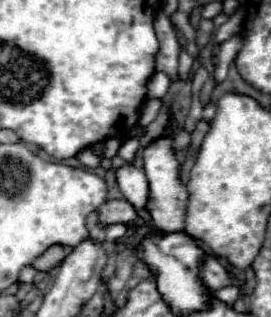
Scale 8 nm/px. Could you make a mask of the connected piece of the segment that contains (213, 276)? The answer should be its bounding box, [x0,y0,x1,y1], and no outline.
[201,256,233,288]

